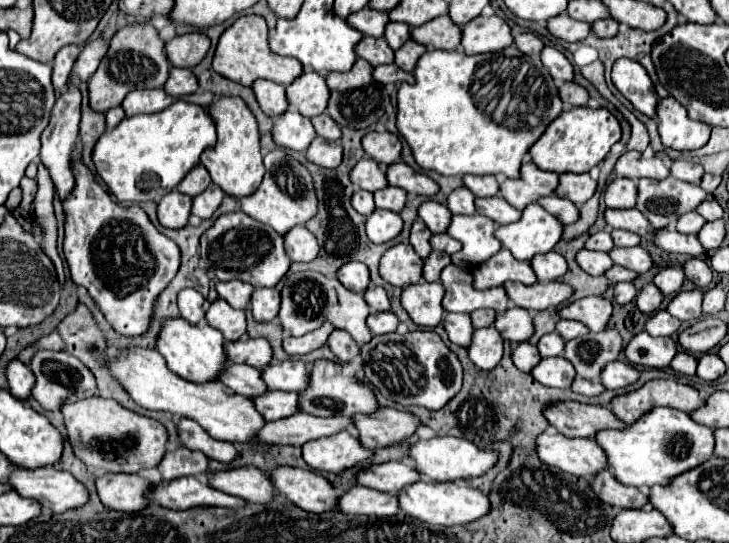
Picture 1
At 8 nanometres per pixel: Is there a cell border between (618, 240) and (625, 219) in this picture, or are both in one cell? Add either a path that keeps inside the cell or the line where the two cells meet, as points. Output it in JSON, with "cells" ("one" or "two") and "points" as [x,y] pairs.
{"cells":"two","points":[[609,230],[628,230],[629,232],[634,232],[635,234],[638,234],[641,237]]}

